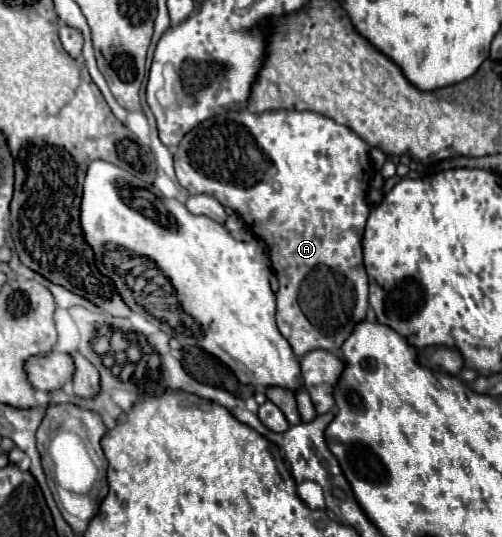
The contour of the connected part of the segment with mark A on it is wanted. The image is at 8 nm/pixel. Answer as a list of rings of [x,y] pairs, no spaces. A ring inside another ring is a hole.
[[[277,109],[277,111],[265,111],[265,113],[249,113],[249,111],[225,111],[221,115],[215,115],[213,119],[207,119],[205,123],[199,123],[189,131],[177,151],[175,151],[175,173],[177,181],[183,189],[187,189],[191,195],[207,193],[213,195],[223,207],[233,207],[235,213],[245,221],[245,225],[261,237],[271,255],[271,267],[279,279],[279,293],[277,293],[277,327],[281,335],[291,341],[291,349],[295,357],[303,357],[307,351],[313,349],[327,349],[327,351],[339,351],[343,341],[351,335],[353,325],[365,319],[367,313],[367,273],[363,267],[363,247],[361,239],[365,233],[365,223],[369,217],[369,203],[367,203],[367,189],[369,189],[369,175],[373,175],[371,159],[369,159],[369,145],[355,135],[349,127],[335,123],[333,119],[313,113],[313,111],[289,111],[289,109]]]

